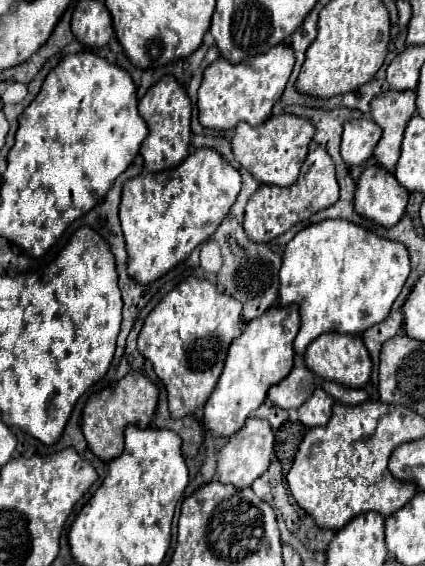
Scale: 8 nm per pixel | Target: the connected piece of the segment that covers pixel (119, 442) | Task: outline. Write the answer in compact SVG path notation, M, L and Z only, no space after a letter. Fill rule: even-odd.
M128 372L114 388L107 387L90 396L82 412L82 432L90 450L102 460L114 460L124 450L124 428L128 424L148 428L158 404L158 386L142 372Z

